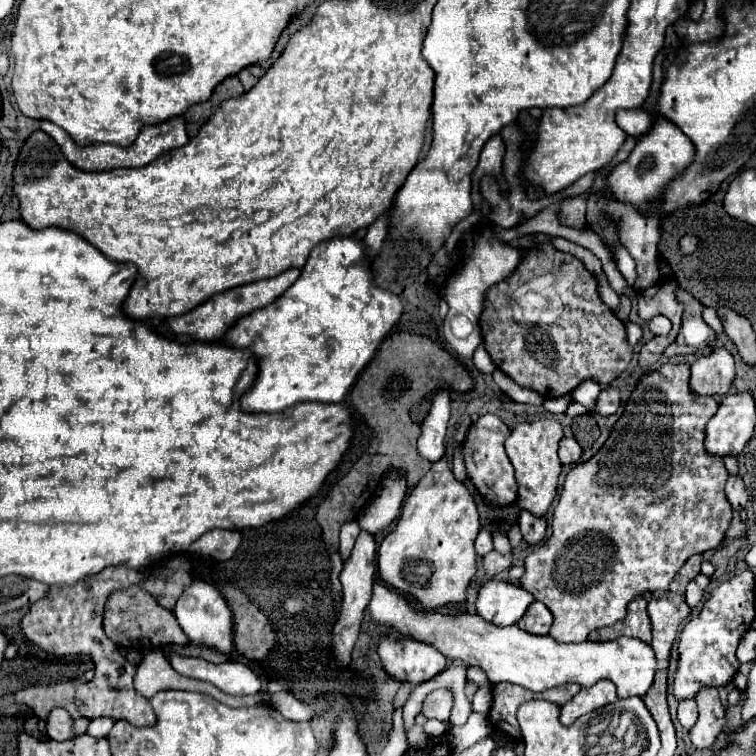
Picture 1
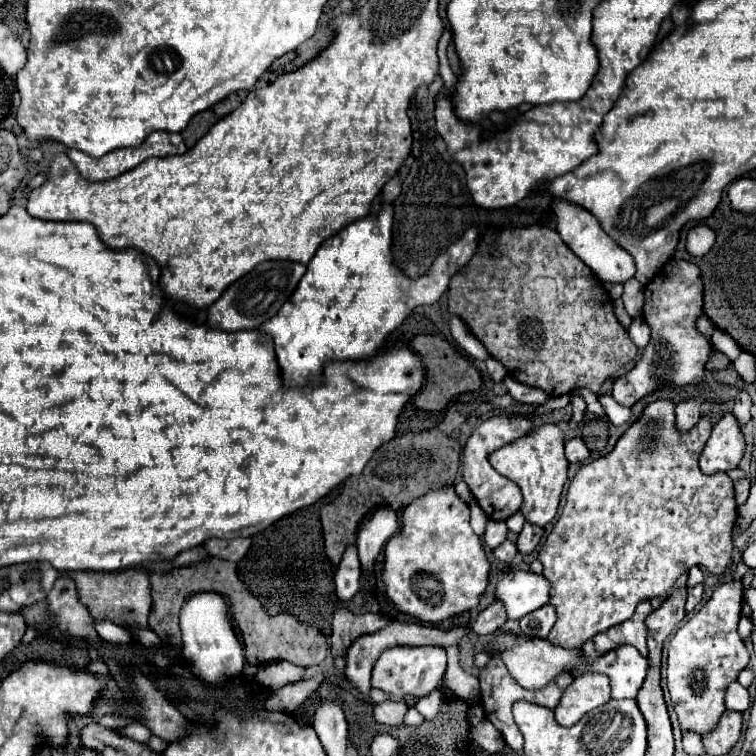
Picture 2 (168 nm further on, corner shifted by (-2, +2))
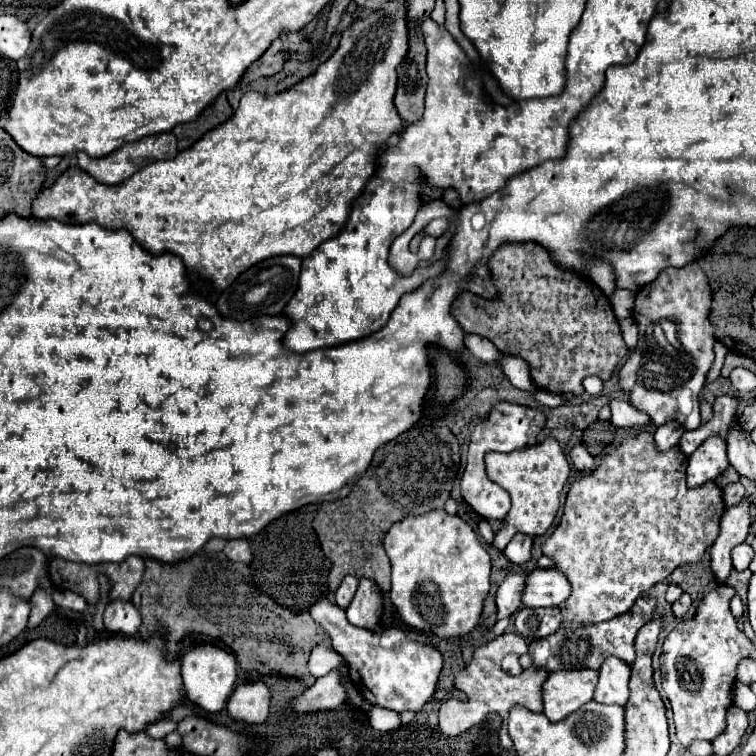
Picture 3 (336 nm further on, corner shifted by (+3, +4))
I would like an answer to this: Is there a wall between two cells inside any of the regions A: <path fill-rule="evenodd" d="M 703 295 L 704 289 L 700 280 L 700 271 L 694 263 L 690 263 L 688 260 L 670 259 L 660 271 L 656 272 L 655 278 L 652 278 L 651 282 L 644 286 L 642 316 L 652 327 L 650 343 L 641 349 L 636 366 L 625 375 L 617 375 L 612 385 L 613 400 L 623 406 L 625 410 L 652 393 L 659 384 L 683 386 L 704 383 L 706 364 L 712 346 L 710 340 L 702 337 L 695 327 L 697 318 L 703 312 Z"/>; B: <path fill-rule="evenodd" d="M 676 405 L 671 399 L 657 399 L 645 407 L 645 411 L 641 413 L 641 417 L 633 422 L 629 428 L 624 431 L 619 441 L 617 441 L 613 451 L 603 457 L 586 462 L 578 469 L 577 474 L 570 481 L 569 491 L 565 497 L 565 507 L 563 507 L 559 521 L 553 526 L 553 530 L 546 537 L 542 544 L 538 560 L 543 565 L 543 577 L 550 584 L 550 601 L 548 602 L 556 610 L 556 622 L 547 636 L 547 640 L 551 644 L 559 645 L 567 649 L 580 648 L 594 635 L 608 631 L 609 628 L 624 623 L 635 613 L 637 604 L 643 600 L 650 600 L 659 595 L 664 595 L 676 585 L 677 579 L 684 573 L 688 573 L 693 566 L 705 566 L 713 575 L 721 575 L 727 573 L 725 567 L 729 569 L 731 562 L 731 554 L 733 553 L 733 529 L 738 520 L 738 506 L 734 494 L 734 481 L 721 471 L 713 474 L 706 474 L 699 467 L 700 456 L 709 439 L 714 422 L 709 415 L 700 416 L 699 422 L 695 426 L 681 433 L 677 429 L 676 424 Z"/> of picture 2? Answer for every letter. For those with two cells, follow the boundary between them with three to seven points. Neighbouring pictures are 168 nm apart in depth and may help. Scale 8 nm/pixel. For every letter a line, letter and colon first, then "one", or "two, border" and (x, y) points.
A: one
B: one

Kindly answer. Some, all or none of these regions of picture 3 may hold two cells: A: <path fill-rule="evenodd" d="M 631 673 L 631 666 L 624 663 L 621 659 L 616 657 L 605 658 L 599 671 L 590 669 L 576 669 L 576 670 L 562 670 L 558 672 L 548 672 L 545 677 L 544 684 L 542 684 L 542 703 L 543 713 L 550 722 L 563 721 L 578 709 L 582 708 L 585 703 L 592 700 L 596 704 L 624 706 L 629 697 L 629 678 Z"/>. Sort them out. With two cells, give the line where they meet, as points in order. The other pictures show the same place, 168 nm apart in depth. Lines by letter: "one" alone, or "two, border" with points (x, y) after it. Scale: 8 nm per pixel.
A: two, border (599, 671), (592, 696), (593, 699)

